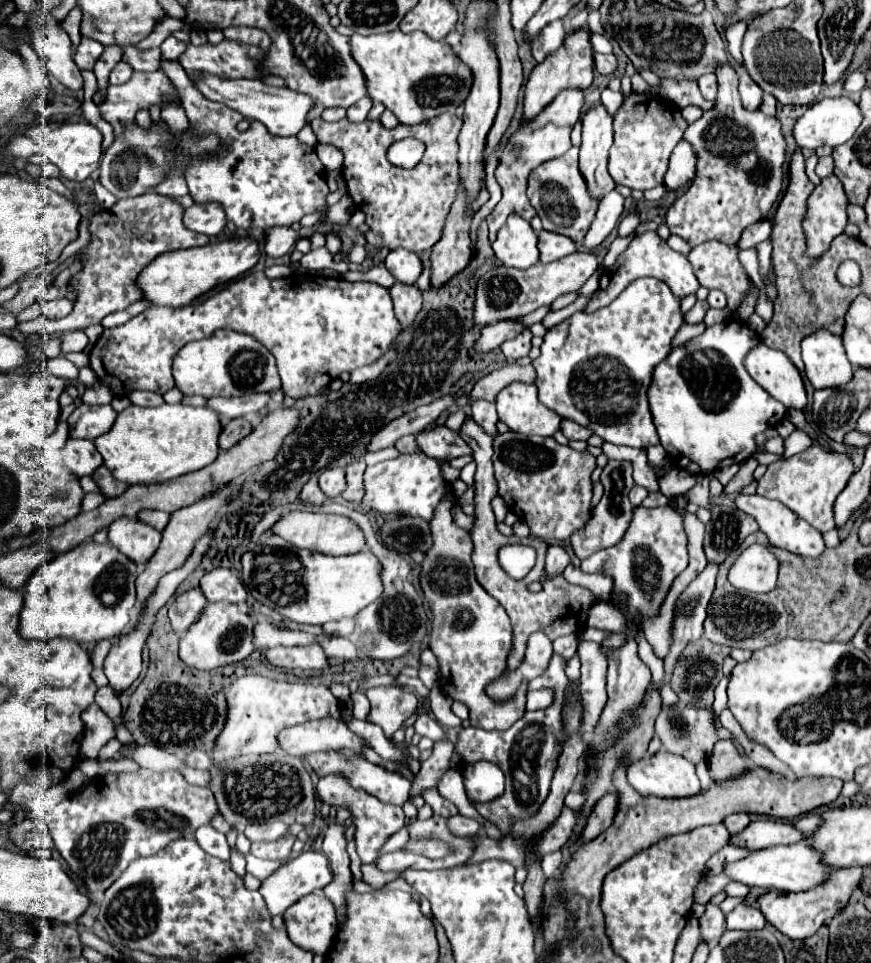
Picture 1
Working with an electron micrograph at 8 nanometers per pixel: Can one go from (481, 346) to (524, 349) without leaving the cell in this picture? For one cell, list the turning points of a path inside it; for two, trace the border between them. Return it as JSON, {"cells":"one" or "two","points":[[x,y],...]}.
{"cells":"two","points":[[500,348],[502,346],[502,343],[505,343],[510,339],[514,339],[514,337],[517,337],[525,328]]}

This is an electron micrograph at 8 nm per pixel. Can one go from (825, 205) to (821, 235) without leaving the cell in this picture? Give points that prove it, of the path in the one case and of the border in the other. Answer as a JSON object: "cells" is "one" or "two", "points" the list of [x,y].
{"cells":"one","points":[[828,220]]}

